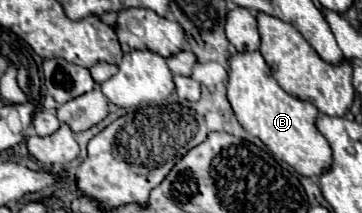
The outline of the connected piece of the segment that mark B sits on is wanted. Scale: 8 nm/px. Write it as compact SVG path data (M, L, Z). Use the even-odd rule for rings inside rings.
M242 52L230 58L228 100L246 132L260 138L266 148L306 178L322 176L332 166L332 150L316 128L318 108L286 94L274 80L260 52Z

